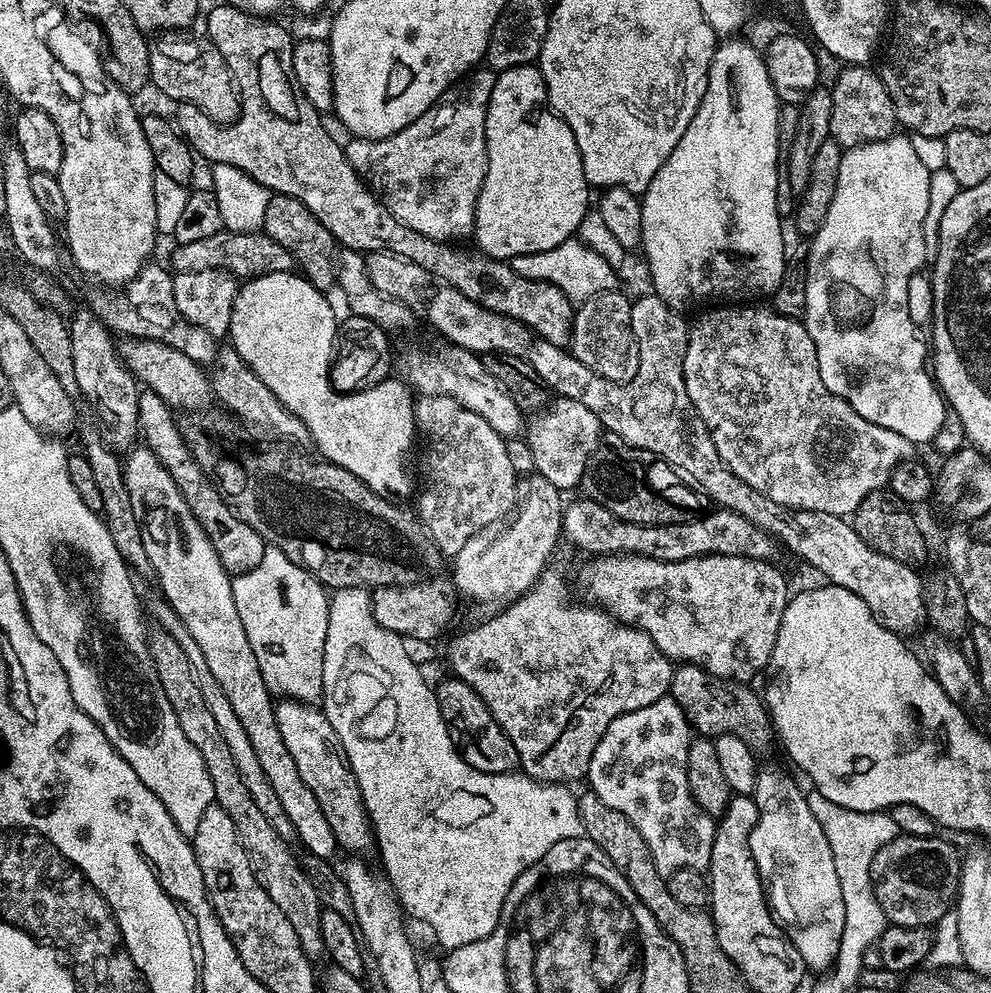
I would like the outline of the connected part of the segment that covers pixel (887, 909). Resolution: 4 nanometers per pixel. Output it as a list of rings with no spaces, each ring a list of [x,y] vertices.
[[[898,834],[874,854],[872,885],[889,925],[927,928],[949,915],[956,893],[960,891],[961,857],[935,836],[906,836]]]

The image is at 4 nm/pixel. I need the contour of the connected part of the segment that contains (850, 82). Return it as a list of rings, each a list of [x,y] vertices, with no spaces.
[[[850,64],[841,67],[836,81],[830,84],[832,105],[830,106],[829,137],[837,140],[841,149],[857,148],[859,144],[869,144],[874,140],[884,140],[897,131],[898,121],[894,102],[880,81],[879,71],[863,64]]]

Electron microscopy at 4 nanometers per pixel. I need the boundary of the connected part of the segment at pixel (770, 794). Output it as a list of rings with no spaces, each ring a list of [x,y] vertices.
[[[761,771],[756,778],[754,799],[758,806],[758,822],[750,834],[750,854],[754,858],[760,879],[764,882],[772,914],[776,917],[780,927],[783,928],[784,935],[788,937],[788,940],[798,950],[798,954],[802,954],[802,962],[804,963],[805,969],[807,969],[809,973],[827,973],[832,965],[836,963],[838,946],[842,942],[842,926],[846,922],[846,906],[842,902],[842,886],[838,878],[838,870],[834,870],[834,854],[830,854],[830,842],[826,842],[826,834],[822,830],[822,826],[818,826],[818,818],[814,818],[814,810],[810,810],[805,789],[800,789],[786,773]]]

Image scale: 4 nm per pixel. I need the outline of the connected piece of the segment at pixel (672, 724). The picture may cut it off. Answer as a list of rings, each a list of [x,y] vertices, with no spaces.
[[[671,695],[658,698],[658,702],[650,702],[650,706],[642,706],[642,710],[634,710],[614,718],[610,726],[606,726],[606,734],[594,746],[594,754],[590,758],[587,787],[610,810],[618,810],[618,814],[626,814],[630,822],[642,834],[646,846],[656,863],[656,869],[662,874],[671,874],[683,868],[707,869],[712,863],[714,850],[714,834],[717,821],[694,802],[694,794],[690,794],[688,781],[688,751],[694,739],[694,729],[688,723],[688,715],[680,709],[678,702]]]

